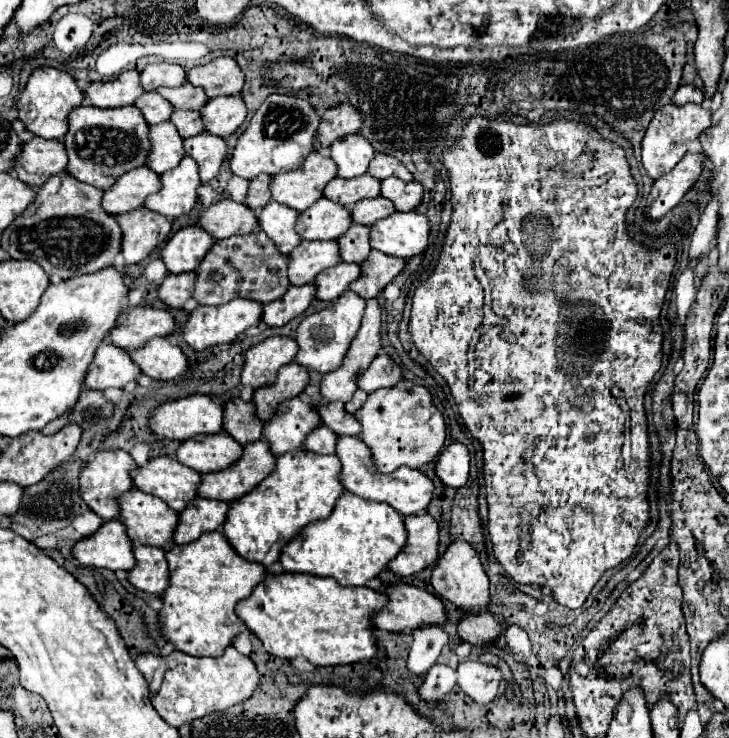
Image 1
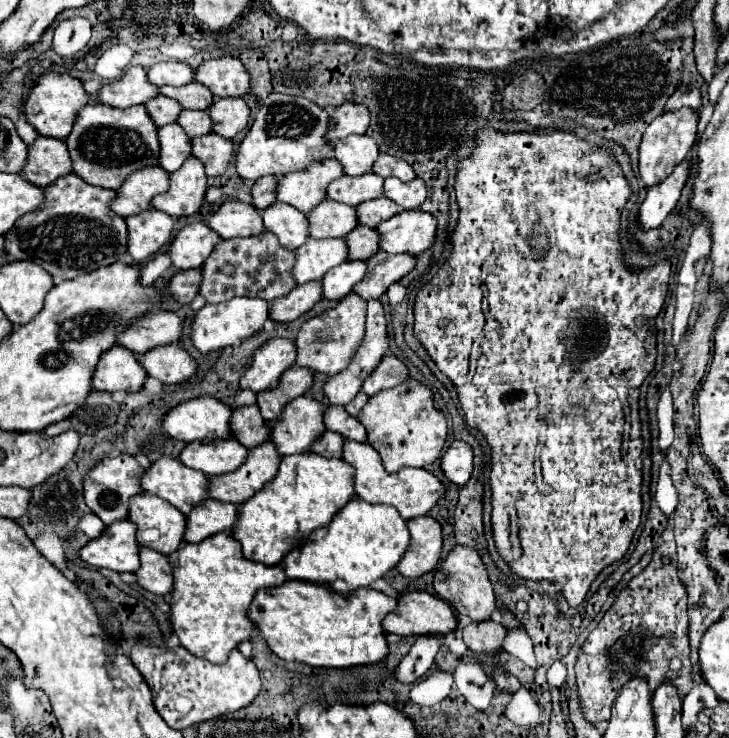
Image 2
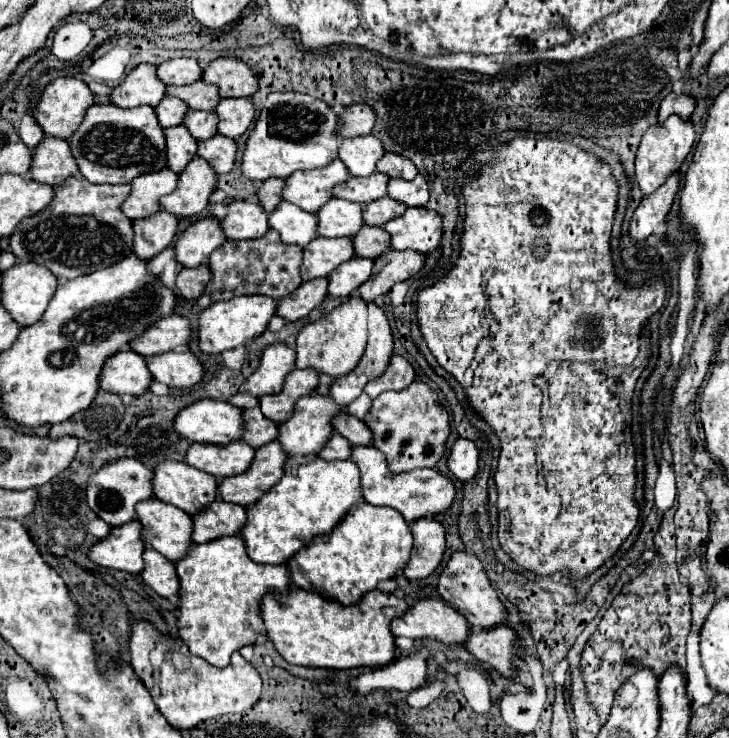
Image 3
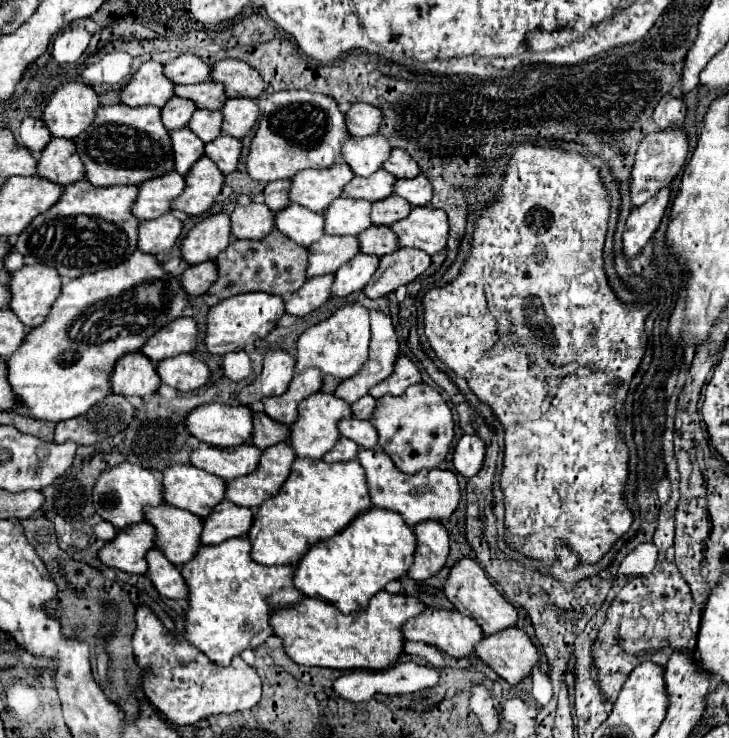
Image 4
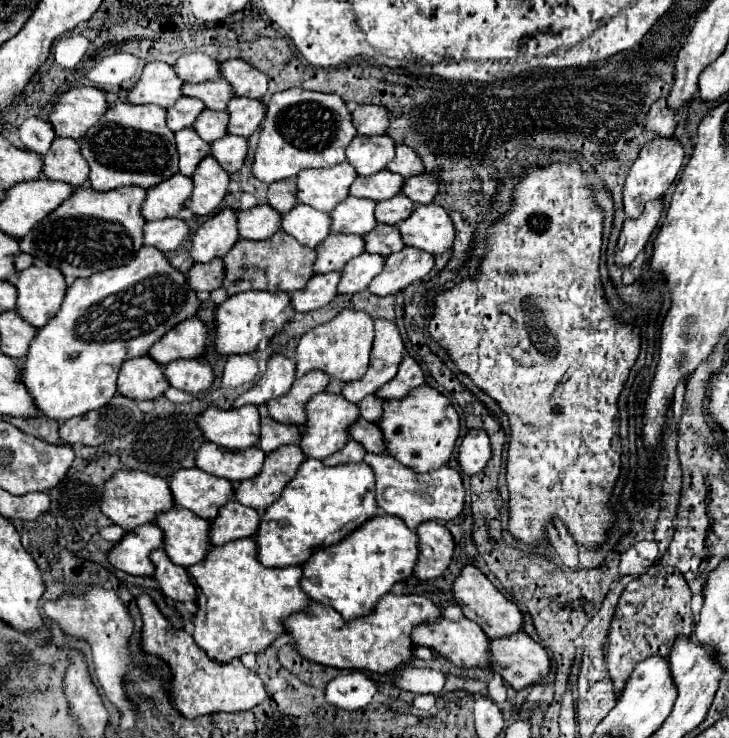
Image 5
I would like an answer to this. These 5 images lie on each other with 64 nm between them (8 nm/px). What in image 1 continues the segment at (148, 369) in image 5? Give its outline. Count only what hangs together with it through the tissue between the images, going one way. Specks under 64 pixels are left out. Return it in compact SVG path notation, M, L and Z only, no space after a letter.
M102 342L100 348L96 348L92 364L88 366L84 384L92 390L126 388L136 382L138 374L140 368L128 358L128 352L110 342Z

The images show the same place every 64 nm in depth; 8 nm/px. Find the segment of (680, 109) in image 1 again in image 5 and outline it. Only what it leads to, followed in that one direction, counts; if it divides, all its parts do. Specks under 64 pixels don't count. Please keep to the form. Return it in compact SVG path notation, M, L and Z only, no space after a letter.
M654 136L648 144L644 144L644 148L640 150L636 162L632 164L632 168L628 172L628 178L626 178L626 184L624 184L624 210L626 210L626 218L638 218L642 214L646 202L664 196L668 186L678 176L682 164L684 164L684 148L682 148L682 144L674 136L672 138Z

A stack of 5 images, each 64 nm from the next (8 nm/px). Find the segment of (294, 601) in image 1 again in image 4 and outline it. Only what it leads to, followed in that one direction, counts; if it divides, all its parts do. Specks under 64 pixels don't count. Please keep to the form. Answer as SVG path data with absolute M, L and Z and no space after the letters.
M380 590L360 612L342 614L326 600L304 596L300 602L270 612L270 628L282 640L284 652L300 666L324 666L336 670L384 670L402 654L402 626L418 616L424 604L414 596L398 596Z

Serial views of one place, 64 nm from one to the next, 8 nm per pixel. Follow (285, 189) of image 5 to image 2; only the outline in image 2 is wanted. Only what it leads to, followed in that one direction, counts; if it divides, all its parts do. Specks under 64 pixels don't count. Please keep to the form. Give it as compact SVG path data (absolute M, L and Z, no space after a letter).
M262 176L252 186L252 206L256 206L258 210L266 210L274 202L276 202L276 178Z

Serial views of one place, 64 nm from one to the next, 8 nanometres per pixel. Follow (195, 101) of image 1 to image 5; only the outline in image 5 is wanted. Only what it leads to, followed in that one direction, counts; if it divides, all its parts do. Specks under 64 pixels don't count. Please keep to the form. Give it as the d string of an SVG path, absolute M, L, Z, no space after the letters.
M218 78L214 82L198 82L198 84L184 84L182 96L198 98L204 102L206 108L210 110L226 110L232 94L232 88L224 78Z

